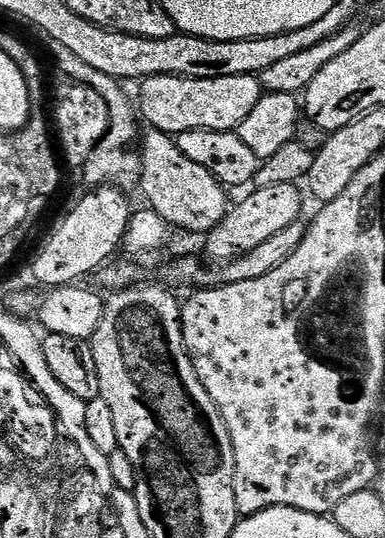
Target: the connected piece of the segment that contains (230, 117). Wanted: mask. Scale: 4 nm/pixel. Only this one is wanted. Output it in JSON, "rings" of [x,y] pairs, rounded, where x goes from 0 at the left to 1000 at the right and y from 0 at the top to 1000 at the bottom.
{"rings":[[[395,141],[366,147],[358,164],[353,203],[366,225],[382,227],[387,240],[444,253],[512,242],[616,243],[686,173],[678,151],[662,141],[571,141],[561,149]]]}

